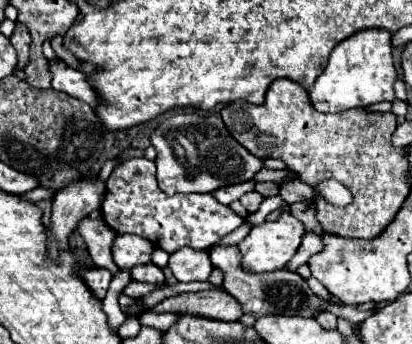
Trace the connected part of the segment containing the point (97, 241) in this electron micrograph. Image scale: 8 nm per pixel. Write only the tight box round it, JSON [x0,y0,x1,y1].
[79,219,121,275]

